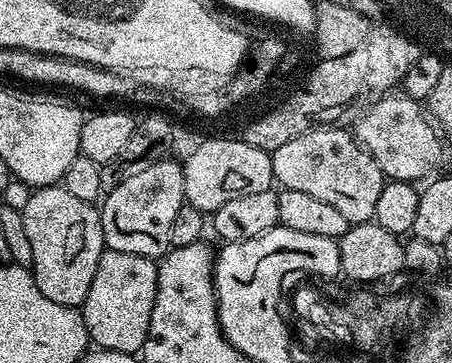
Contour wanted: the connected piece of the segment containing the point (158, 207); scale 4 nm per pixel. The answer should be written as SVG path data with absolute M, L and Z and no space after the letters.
M163 157L139 167L133 175L120 181L116 189L105 192L101 200L102 228L107 248L161 260L171 248L172 221L185 203L184 173L179 160Z

